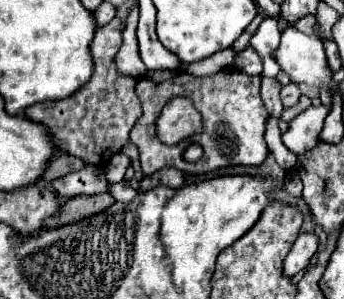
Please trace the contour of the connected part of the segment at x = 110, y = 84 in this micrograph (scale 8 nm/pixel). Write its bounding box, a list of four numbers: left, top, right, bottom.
[26,17,142,167]

